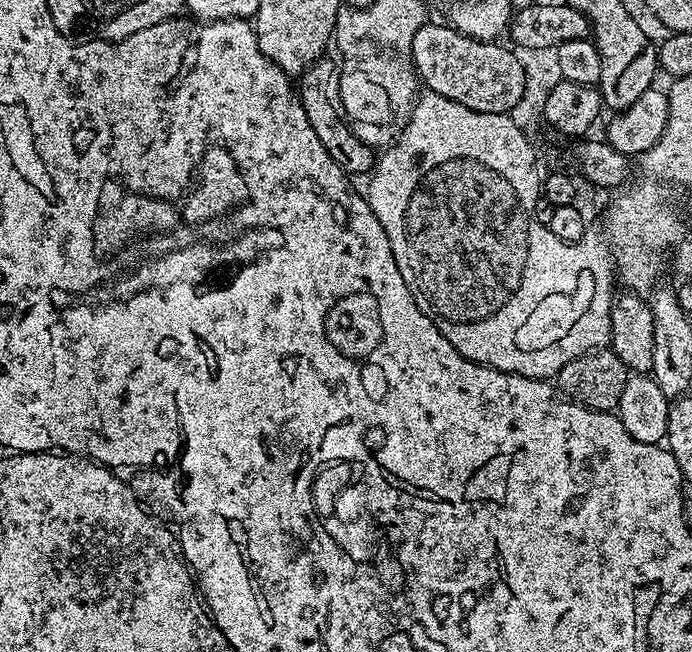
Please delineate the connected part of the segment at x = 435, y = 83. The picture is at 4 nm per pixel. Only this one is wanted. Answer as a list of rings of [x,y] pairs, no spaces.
[[[429,22],[412,39],[410,60],[427,91],[442,94],[442,98],[450,98],[450,102],[458,102],[482,114],[511,113],[512,108],[518,107],[524,100],[524,91],[528,88],[528,72],[524,69],[523,62],[515,56],[517,53],[511,47],[503,48],[502,45],[503,43],[491,40],[475,40],[444,22]]]

